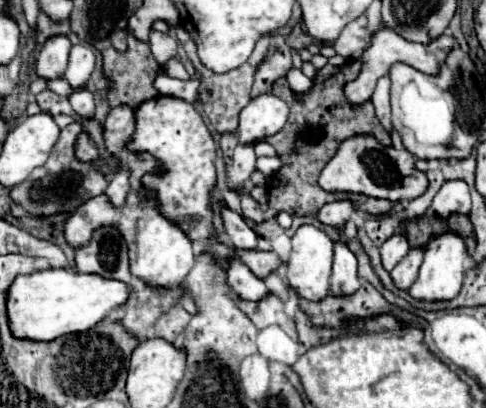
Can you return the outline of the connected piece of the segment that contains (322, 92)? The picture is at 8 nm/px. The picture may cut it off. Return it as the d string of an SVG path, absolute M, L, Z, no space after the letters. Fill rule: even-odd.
M351 60L345 66L325 64L323 70L317 70L317 76L315 76L315 82L313 82L311 90L307 90L301 96L291 92L285 78L279 78L273 84L273 94L277 94L281 100L285 100L289 104L291 114L289 114L289 120L283 126L283 130L279 134L271 136L271 138L265 138L265 140L295 140L295 142L291 146L291 154L283 154L283 166L271 176L271 190L267 190L271 210L261 210L259 204L251 196L241 196L241 208L243 208L245 218L249 218L253 222L263 222L263 220L273 218L279 210L295 210L297 216L305 216L305 214L315 216L323 204L333 202L333 200L345 200L345 198L349 198L355 204L355 208L359 208L363 212L369 212L373 216L379 216L379 214L385 214L385 212L391 210L391 202L387 202L387 200L377 200L377 198L369 198L365 194L349 194L349 192L335 192L333 194L333 192L325 192L317 184L317 178L319 178L323 166L335 154L335 150L331 150L331 148L339 142L339 134L343 130L343 124L345 124L345 138L351 138L355 134L373 134L375 138L379 138L381 144L385 144L385 146L391 144L389 132L383 130L381 122L377 120L373 104L365 102L361 106L351 106L347 102L345 94L343 94L345 82L353 80L359 74L359 68L361 68L359 60ZM323 140L329 146L323 146L323 150L319 150L321 144L325 144Z

